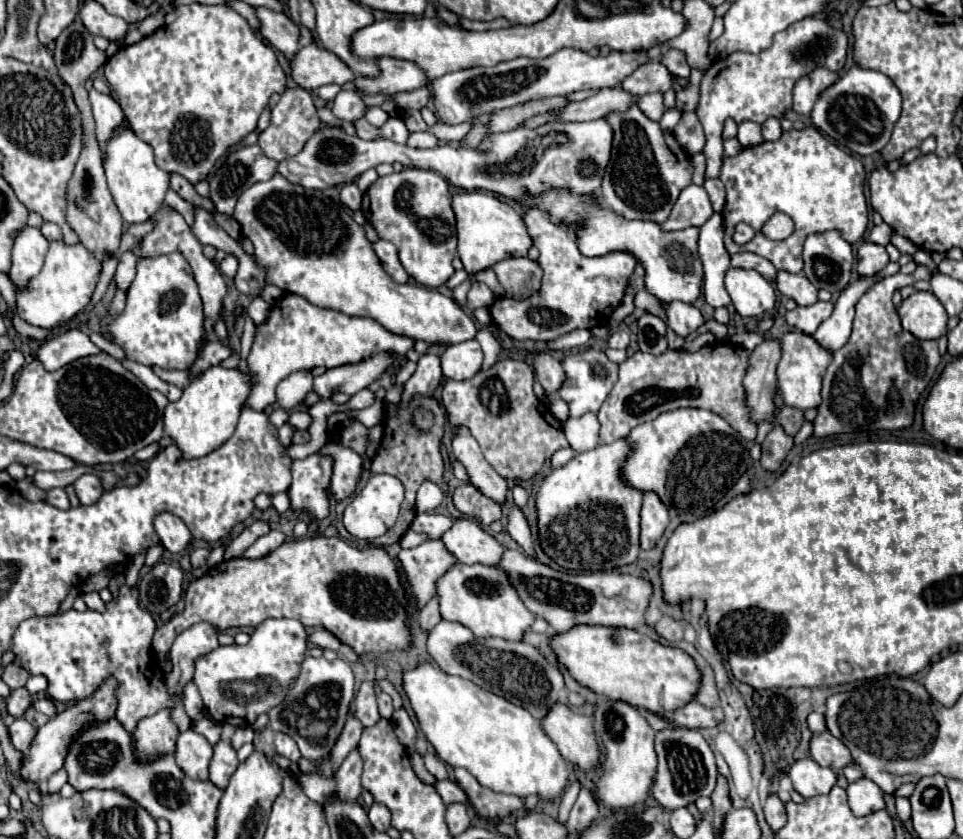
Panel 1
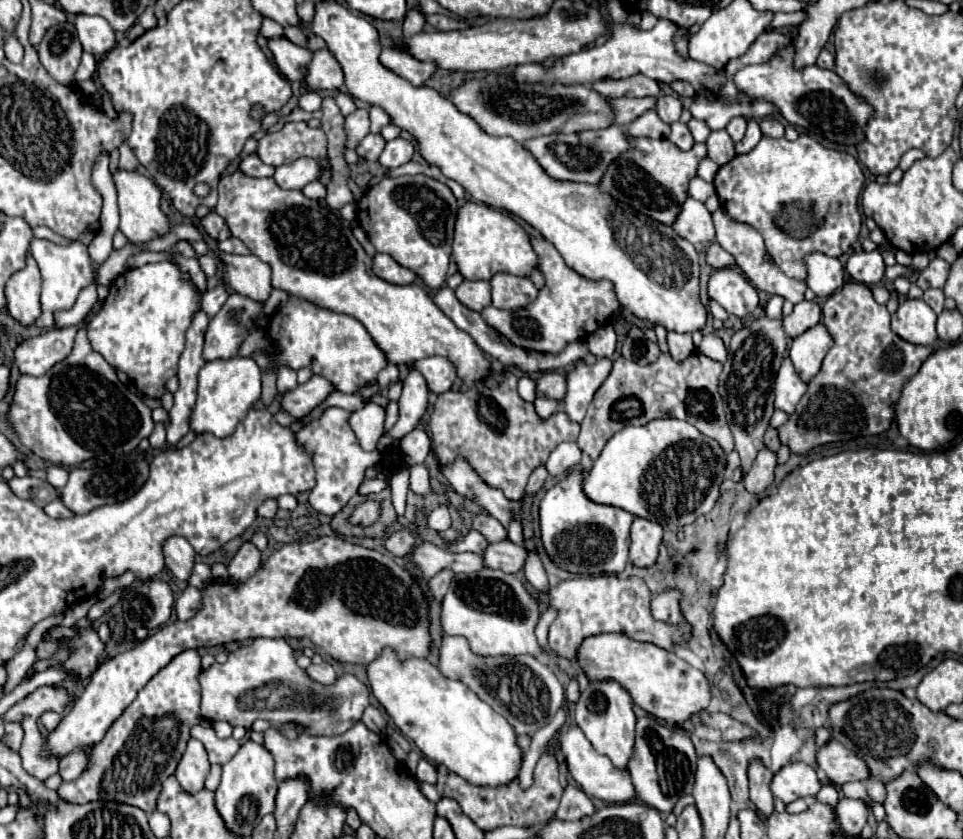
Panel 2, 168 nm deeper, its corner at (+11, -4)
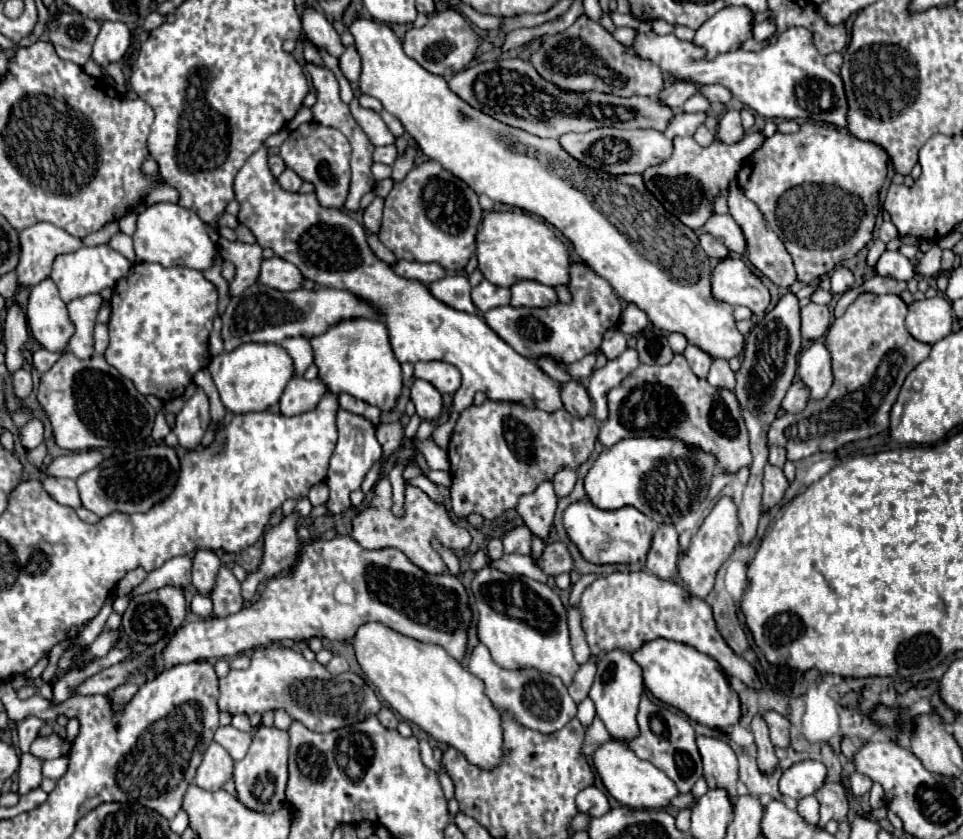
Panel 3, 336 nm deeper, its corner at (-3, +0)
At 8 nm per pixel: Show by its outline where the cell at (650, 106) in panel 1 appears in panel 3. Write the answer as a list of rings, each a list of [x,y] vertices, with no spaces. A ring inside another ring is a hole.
[[[678,111],[670,123],[668,123],[668,129],[664,131],[666,137],[674,139],[674,137],[686,137],[686,135],[694,135],[696,133],[696,127],[700,127],[706,119],[706,113],[694,113],[694,115],[688,115],[684,111]]]

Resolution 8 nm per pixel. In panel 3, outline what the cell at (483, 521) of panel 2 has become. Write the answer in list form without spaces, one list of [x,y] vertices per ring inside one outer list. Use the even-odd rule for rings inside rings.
[[[520,525],[504,533],[502,543],[504,543],[504,553],[522,553],[530,555],[530,529]]]

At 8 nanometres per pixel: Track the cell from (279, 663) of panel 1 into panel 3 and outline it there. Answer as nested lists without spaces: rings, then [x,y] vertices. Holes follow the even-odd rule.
[[[280,645],[254,649],[248,669],[230,669],[230,673],[220,679],[220,711],[232,715],[244,713],[252,717],[254,713],[264,715],[266,711],[284,709],[292,719],[304,723],[316,733],[330,733],[364,721],[368,715],[376,715],[380,707],[382,705],[376,693],[360,675],[346,671],[338,677],[332,677],[318,661],[306,661],[300,651]]]

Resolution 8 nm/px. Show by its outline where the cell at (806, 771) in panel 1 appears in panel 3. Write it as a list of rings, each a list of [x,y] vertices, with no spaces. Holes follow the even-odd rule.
[[[820,761],[794,763],[780,777],[780,793],[792,799],[814,795],[826,781],[826,767]]]

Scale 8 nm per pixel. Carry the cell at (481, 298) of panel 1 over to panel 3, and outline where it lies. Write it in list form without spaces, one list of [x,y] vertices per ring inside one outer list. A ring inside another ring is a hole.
[[[484,279],[480,285],[476,285],[472,289],[472,301],[482,313],[486,313],[488,309],[500,307],[500,305],[508,305],[510,303],[510,289],[492,285],[490,281]]]

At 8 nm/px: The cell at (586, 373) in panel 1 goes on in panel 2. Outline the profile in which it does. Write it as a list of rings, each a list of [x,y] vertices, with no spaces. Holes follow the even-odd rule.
[[[606,357],[598,359],[594,365],[586,365],[580,361],[576,365],[576,369],[568,371],[568,375],[566,375],[568,393],[562,401],[562,405],[572,421],[580,423],[584,419],[594,393],[604,383],[604,379],[610,375],[610,371],[612,371],[612,361]]]

